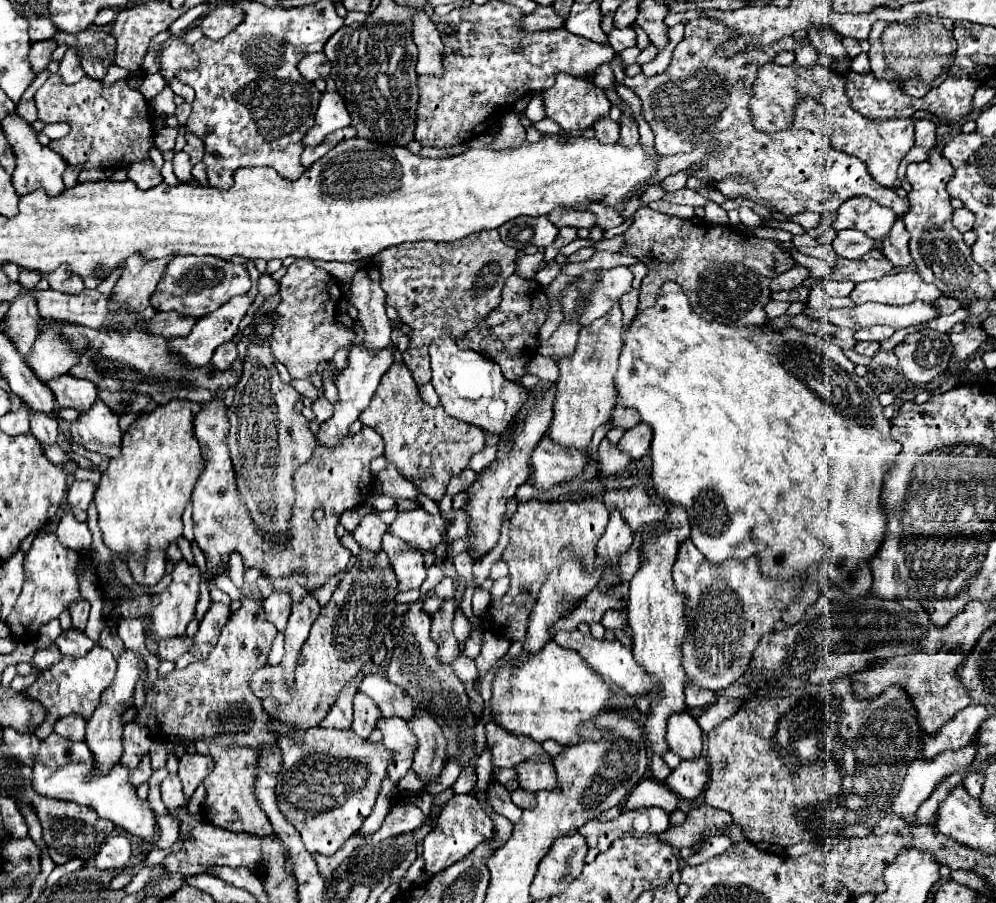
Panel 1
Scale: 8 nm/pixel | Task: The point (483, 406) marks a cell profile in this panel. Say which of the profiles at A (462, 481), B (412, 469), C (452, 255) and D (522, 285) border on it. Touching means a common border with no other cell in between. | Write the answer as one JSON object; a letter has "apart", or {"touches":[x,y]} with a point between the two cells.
{"A":"apart","B":{"touches":[461,420]},"C":{"touches":[429,354]},"D":{"touches":[486,357]}}

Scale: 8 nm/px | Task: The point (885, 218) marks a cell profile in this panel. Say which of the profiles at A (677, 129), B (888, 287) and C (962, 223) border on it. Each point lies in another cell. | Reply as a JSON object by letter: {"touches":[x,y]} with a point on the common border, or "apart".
{"A":{"touches":[871,199]},"B":"apart","C":"apart"}

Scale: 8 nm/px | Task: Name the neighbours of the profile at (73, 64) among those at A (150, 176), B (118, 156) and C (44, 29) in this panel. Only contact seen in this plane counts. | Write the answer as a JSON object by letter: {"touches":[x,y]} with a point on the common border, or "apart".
{"A":"apart","B":{"touches":[68,83]},"C":"apart"}

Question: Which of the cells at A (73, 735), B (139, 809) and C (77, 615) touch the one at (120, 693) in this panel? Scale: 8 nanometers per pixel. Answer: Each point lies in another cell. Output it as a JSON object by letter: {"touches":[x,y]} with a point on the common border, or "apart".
{"A":{"touches":[84,731]},"B":{"touches":[93,762]},"C":"apart"}

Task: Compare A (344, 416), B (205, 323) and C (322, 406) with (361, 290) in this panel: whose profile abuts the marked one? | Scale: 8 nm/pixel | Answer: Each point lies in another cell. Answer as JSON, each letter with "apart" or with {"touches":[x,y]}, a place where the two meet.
{"A":{"touches":[373,352]},"B":"apart","C":"apart"}

